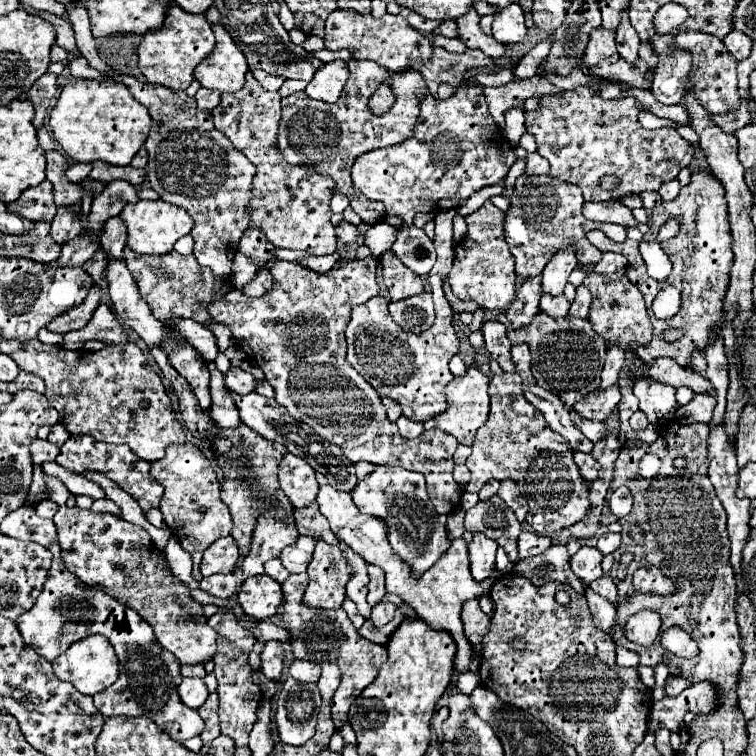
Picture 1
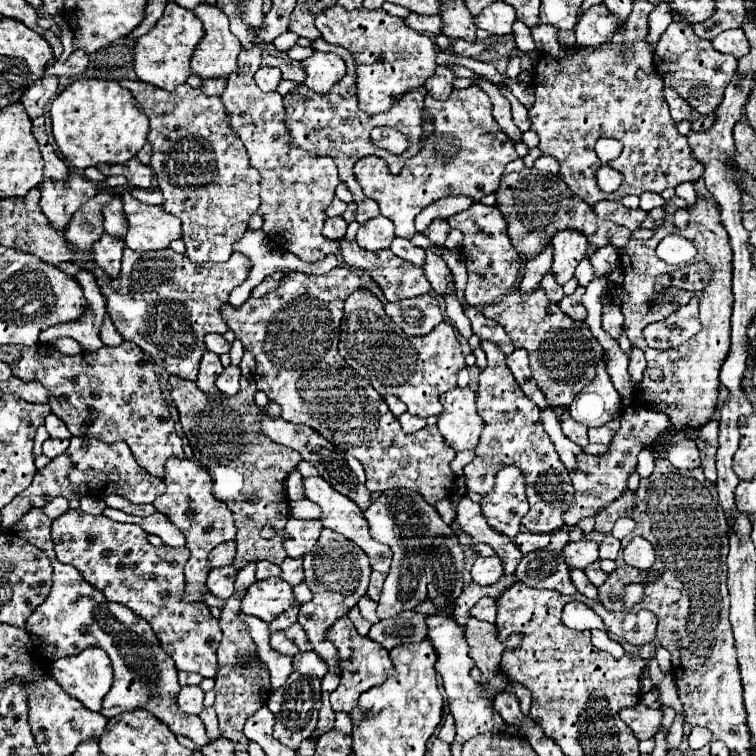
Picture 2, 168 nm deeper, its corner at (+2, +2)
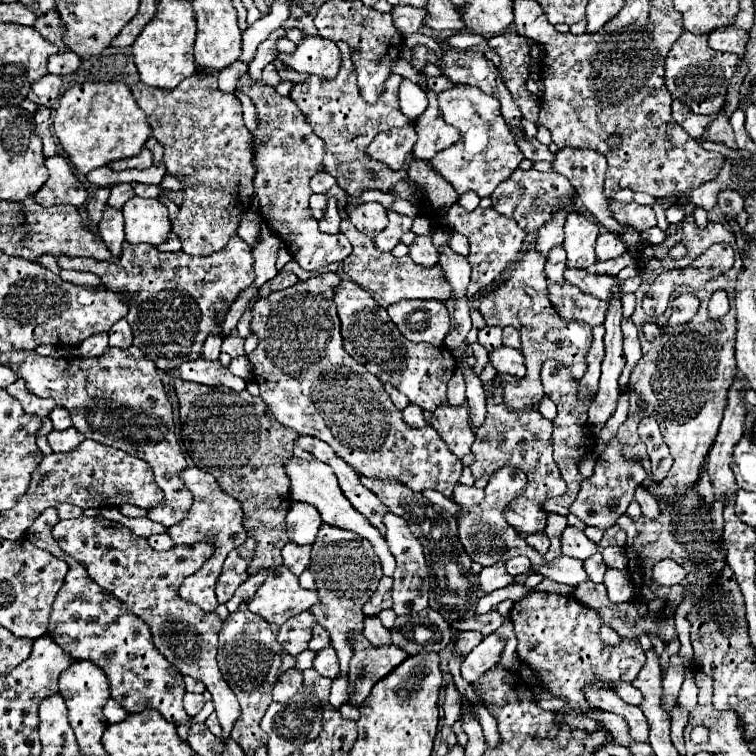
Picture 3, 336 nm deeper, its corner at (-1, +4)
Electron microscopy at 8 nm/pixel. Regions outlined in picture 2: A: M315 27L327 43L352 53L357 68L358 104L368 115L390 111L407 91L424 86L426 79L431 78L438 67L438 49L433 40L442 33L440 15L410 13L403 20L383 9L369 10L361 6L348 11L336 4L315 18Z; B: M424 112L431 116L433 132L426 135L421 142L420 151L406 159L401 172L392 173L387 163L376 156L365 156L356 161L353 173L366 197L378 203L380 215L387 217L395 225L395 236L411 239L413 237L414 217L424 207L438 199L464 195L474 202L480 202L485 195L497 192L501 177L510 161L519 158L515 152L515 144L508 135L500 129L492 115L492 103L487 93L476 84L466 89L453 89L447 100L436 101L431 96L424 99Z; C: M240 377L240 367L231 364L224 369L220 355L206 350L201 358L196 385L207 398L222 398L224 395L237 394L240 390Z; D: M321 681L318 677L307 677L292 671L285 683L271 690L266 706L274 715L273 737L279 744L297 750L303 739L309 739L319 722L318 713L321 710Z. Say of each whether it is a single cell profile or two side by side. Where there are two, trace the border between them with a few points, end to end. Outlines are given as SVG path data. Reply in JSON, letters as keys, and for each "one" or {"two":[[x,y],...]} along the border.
{"A":{"two":[[404,20],[410,28],[433,37]]},"B":"one","C":{"two":[[223,367],[214,384],[224,394]]},"D":"one"}

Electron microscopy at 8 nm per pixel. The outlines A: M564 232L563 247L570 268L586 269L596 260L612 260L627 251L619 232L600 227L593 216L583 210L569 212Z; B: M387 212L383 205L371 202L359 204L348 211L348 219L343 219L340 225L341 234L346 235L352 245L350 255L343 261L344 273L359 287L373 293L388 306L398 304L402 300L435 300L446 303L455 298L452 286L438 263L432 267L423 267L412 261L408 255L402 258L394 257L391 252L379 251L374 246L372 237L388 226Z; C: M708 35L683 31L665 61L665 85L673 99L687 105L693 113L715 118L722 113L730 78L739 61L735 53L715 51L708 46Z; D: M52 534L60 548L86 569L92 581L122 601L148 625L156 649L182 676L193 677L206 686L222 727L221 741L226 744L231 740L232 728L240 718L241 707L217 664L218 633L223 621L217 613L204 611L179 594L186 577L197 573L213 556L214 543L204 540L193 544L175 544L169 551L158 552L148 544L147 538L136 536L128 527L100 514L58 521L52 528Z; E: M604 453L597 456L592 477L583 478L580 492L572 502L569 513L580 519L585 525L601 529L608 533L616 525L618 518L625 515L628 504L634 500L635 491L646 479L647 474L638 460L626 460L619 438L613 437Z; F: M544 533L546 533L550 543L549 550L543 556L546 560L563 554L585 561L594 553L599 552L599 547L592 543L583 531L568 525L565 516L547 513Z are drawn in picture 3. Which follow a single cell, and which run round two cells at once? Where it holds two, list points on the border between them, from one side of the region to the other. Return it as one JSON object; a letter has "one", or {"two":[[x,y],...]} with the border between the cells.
{"A":{"two":[[600,227],[594,243],[596,259]]},"B":{"two":[[348,218],[361,232],[371,237]]},"C":"one","D":"one","E":"one","F":{"two":[[567,524],[560,535],[560,549],[562,553]]}}

